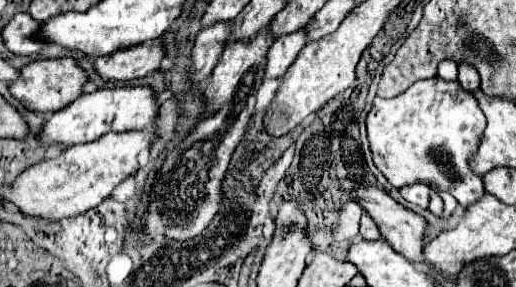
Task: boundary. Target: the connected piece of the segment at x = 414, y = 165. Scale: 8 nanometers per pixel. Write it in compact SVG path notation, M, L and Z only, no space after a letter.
M428 78L428 80L418 80L396 98L390 100L376 98L366 118L366 126L368 126L370 148L374 154L374 164L380 168L380 172L392 186L402 188L418 180L430 184L436 190L448 190L464 208L468 208L470 204L474 204L478 198L484 196L484 182L480 176L474 176L474 172L470 172L466 160L470 160L470 152L478 148L478 136L482 134L482 128L486 128L486 122L476 98L464 92L458 82L444 84L444 80Z

